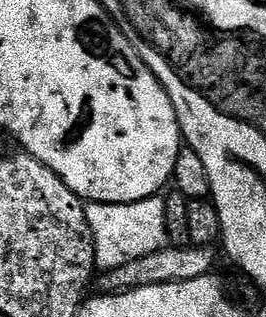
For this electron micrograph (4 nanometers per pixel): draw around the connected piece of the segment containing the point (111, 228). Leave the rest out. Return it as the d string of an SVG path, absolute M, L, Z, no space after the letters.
M154 196L131 204L90 202L86 205L85 215L93 233L97 266L103 268L102 271L131 264L131 260L139 260L139 256L151 256L151 252L166 245L164 197Z

